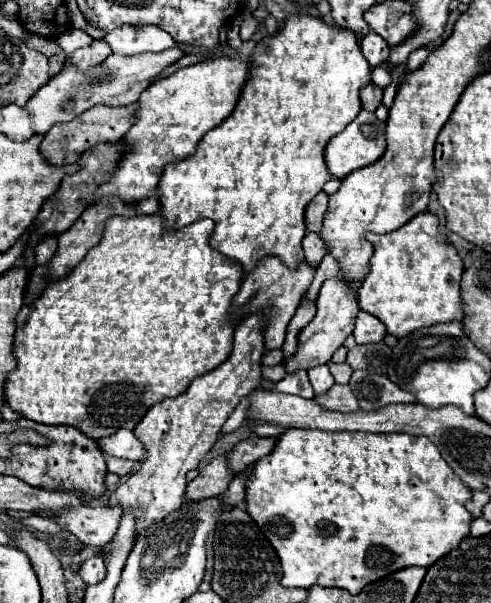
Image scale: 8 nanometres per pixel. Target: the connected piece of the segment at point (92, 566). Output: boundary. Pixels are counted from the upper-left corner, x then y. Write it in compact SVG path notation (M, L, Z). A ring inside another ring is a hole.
M95 556L95 558L89 558L81 564L79 568L79 576L83 578L83 582L89 586L89 584L97 584L105 578L105 562L103 562L103 556Z

